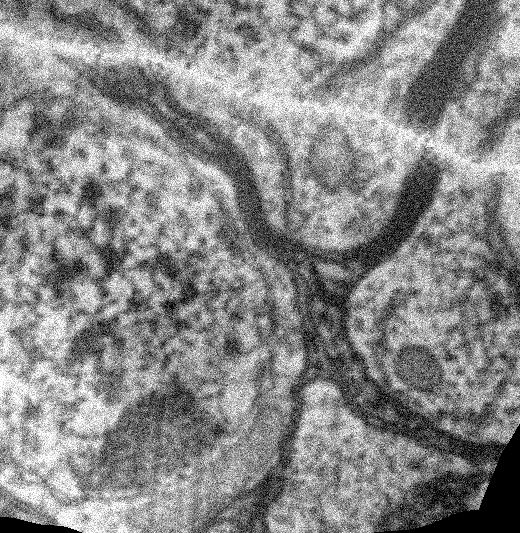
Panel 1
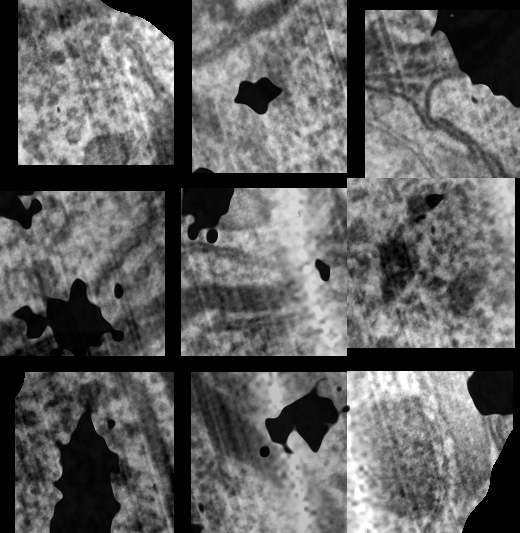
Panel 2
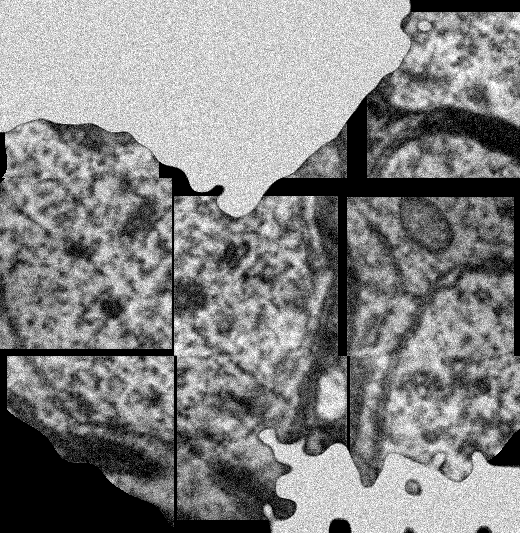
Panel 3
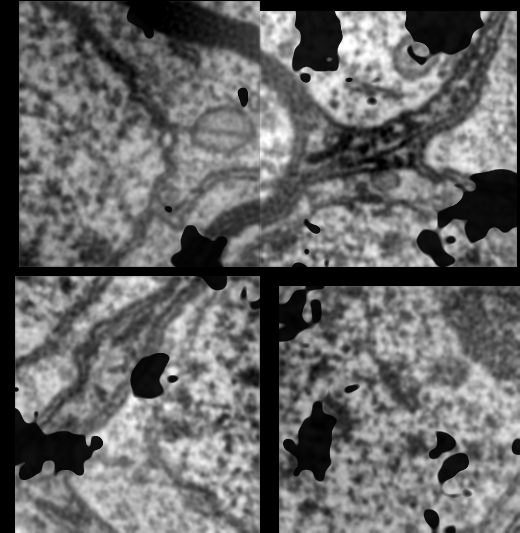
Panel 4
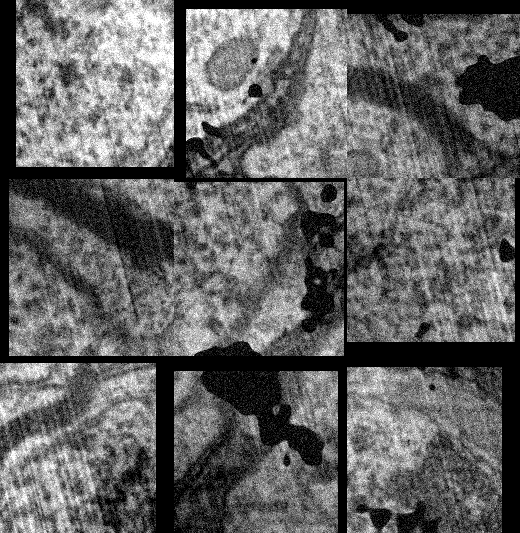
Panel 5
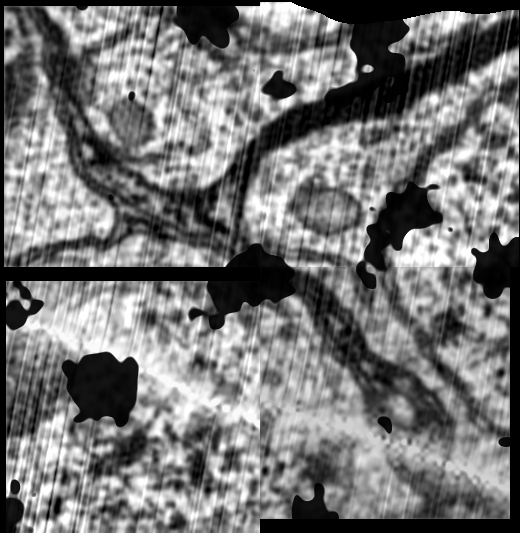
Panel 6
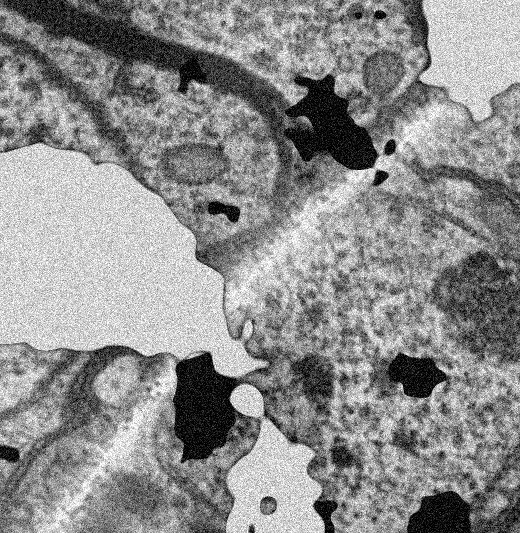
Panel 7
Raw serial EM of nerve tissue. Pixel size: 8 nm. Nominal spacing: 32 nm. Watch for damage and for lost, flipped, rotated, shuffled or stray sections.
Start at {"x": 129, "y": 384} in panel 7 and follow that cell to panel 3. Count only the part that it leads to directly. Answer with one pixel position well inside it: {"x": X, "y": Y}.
{"x": 330, "y": 386}

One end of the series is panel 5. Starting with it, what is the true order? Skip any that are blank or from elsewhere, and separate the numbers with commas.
5, 4, 1, 6, 2, 3, 7

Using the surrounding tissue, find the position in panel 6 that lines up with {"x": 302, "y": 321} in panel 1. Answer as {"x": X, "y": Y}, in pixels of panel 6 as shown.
{"x": 174, "y": 239}

